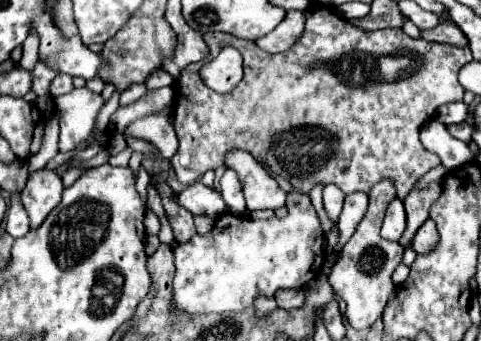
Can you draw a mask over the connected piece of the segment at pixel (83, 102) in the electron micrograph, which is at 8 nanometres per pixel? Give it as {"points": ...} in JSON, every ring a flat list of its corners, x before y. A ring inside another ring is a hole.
{"points":[[75,87,73,91,55,97,53,107,55,113,59,113,59,151,67,153,91,137,95,117,103,107,103,99,87,87]]}

